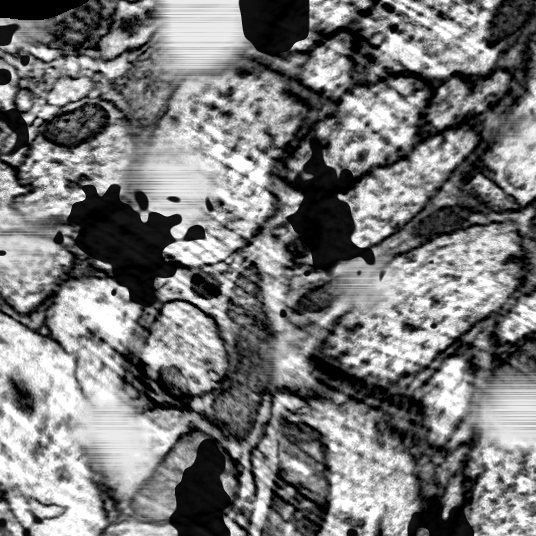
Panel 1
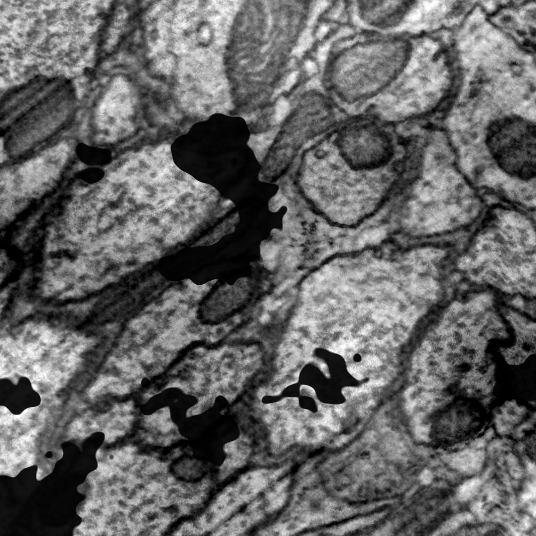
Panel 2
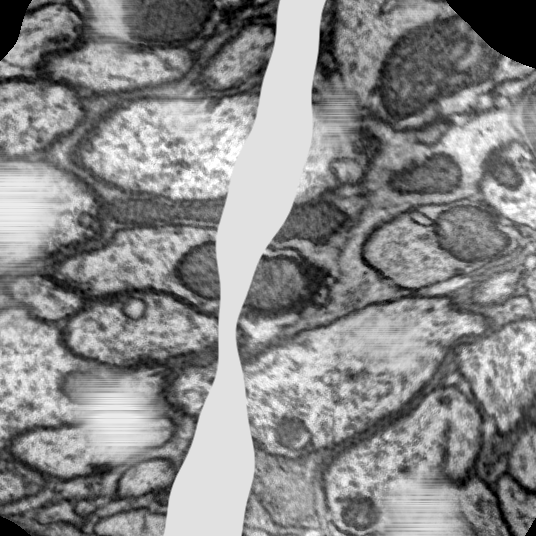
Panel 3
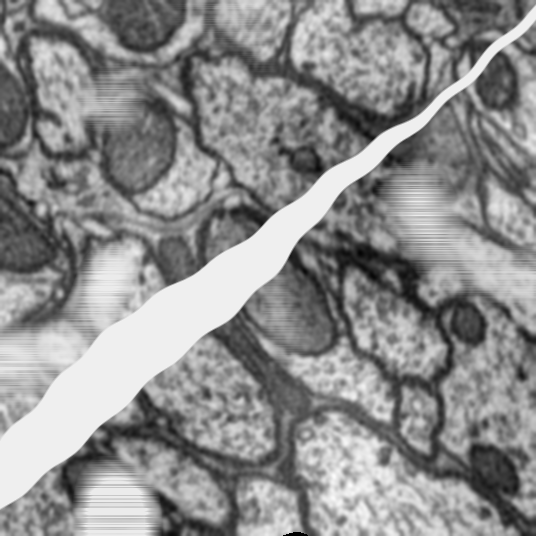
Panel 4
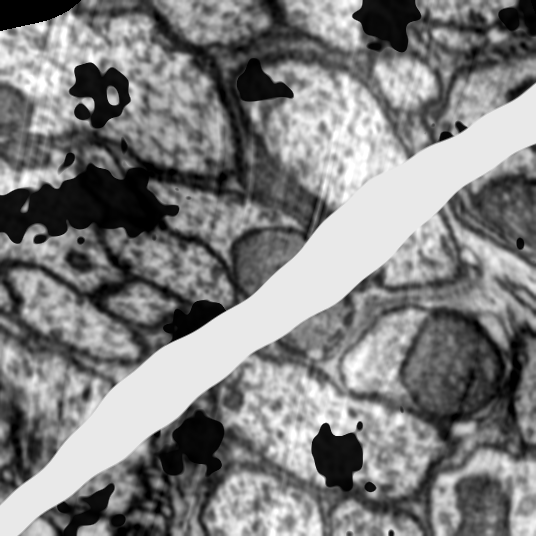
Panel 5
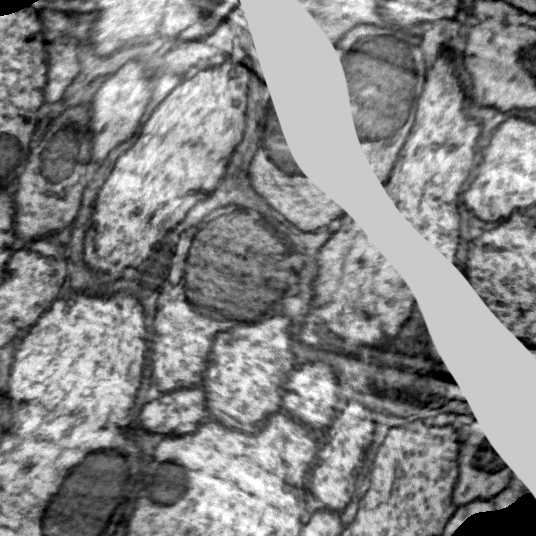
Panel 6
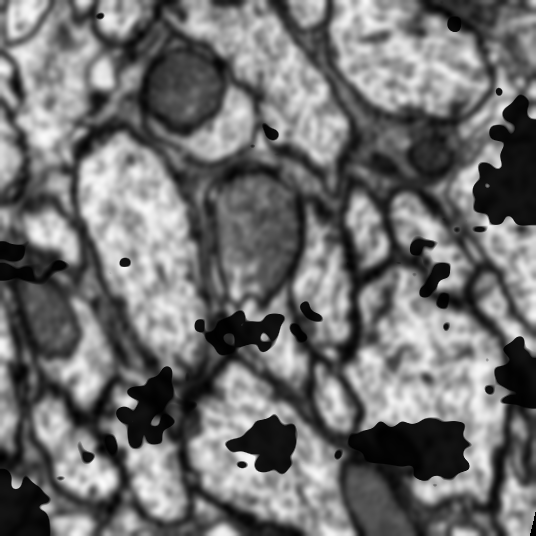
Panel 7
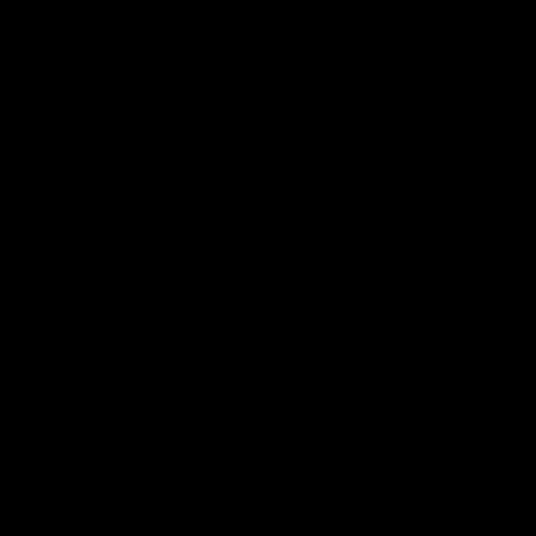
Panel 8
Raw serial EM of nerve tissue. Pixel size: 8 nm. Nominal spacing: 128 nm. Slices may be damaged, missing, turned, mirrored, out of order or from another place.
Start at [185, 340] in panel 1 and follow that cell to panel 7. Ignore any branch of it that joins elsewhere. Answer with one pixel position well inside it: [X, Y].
[237, 121]

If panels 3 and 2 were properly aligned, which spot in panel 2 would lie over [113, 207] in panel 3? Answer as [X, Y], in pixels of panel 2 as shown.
[120, 296]

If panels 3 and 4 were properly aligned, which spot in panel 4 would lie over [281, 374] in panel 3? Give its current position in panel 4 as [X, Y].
[355, 235]

